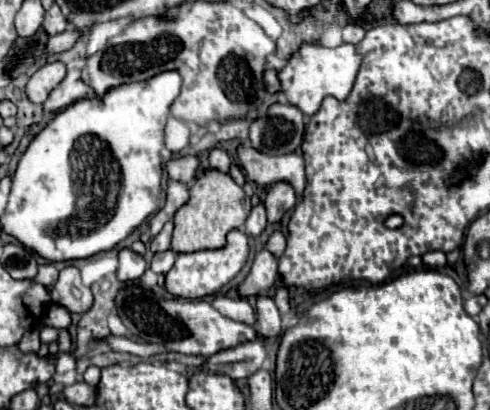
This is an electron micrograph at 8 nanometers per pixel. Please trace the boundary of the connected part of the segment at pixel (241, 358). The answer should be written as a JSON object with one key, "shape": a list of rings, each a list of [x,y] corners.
{"shape":[[[258,336],[254,342],[246,342],[236,348],[222,350],[210,356],[204,364],[204,370],[210,368],[216,374],[230,376],[232,380],[242,380],[252,376],[256,370],[260,370],[266,354],[268,354],[266,340]]]}

